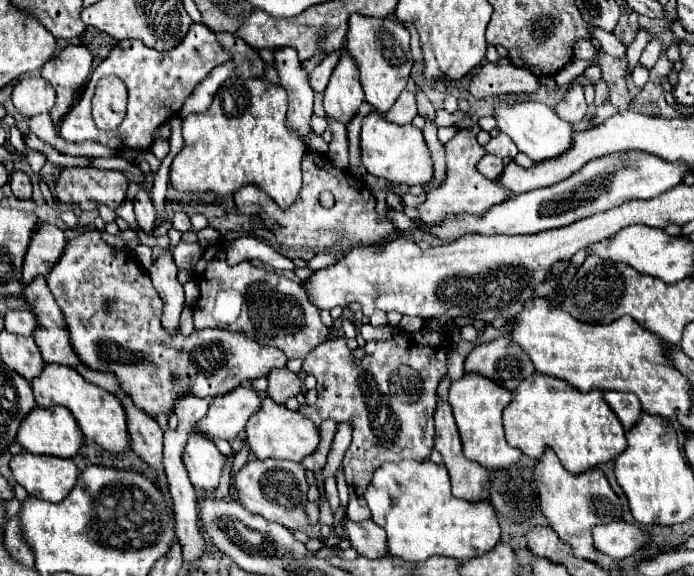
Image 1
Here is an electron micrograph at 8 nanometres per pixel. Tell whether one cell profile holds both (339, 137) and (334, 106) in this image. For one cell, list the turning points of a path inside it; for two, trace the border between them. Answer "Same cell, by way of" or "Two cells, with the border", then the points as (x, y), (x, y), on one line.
Two cells, with the border (326, 118), (341, 122), (343, 123), (343, 125), (346, 125)

